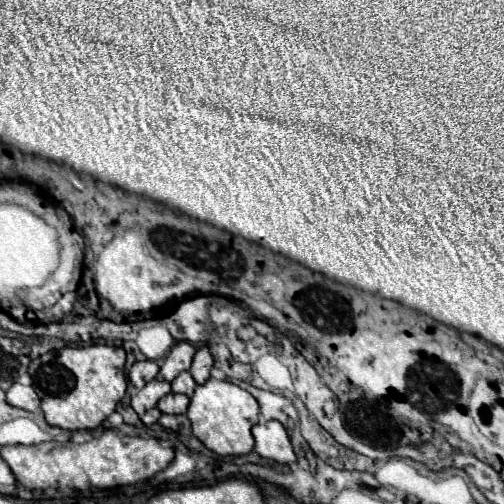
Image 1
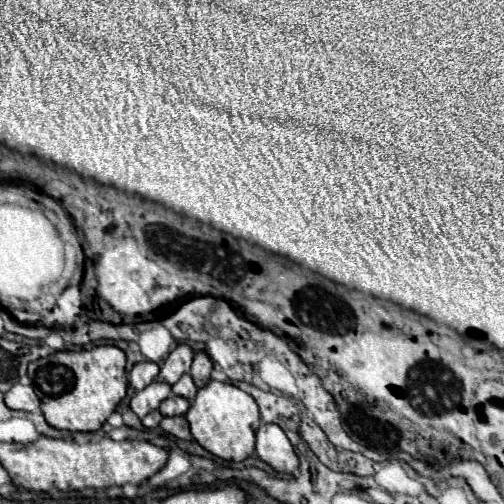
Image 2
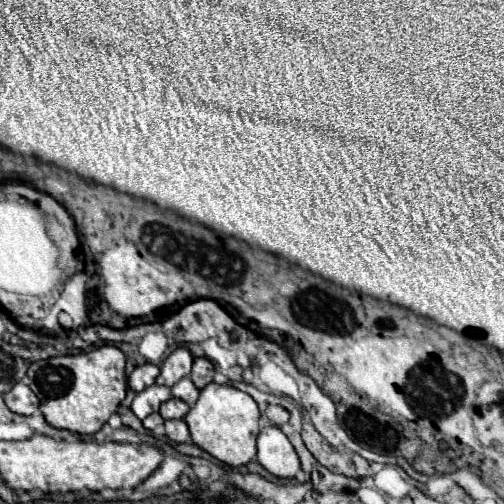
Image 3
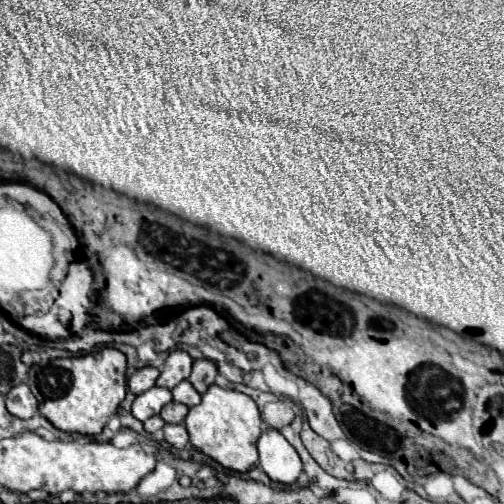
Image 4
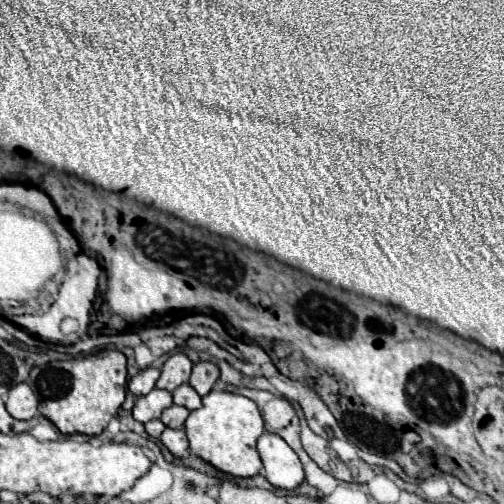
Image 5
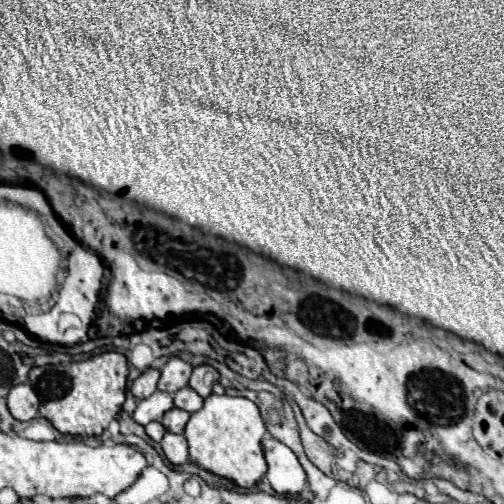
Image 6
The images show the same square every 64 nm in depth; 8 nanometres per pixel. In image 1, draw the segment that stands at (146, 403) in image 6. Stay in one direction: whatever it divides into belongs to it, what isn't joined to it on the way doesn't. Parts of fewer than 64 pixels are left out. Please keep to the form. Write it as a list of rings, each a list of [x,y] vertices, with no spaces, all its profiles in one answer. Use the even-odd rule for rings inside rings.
[[[150,380],[142,390],[138,390],[132,396],[132,408],[138,416],[142,416],[146,410],[156,408],[158,400],[164,398],[166,394],[170,394],[170,382],[166,380]]]

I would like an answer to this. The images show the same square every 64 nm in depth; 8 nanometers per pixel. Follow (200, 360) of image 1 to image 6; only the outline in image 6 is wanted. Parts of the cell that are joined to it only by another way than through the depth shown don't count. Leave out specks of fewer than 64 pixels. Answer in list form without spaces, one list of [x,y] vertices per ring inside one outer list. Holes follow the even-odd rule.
[[[202,364],[202,366],[196,366],[196,368],[194,368],[188,386],[190,386],[192,390],[196,390],[202,398],[208,398],[208,396],[212,394],[214,382],[218,382],[218,372],[216,372],[216,368],[212,368],[210,364]]]

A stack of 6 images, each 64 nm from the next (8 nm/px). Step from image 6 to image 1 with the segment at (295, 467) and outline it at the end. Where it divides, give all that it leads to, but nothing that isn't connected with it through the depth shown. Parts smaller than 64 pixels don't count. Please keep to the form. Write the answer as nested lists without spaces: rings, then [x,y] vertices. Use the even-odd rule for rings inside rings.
[[[276,420],[260,422],[252,428],[252,436],[256,440],[254,450],[262,458],[274,460],[278,464],[294,464],[296,462],[296,454],[292,450],[288,432],[280,422],[276,422]]]

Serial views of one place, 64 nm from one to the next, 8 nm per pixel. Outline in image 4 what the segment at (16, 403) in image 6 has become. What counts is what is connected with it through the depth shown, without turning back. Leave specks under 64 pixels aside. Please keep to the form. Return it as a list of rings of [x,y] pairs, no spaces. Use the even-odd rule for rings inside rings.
[[[18,384],[6,394],[6,408],[16,418],[32,418],[38,414],[38,400],[26,384]]]

